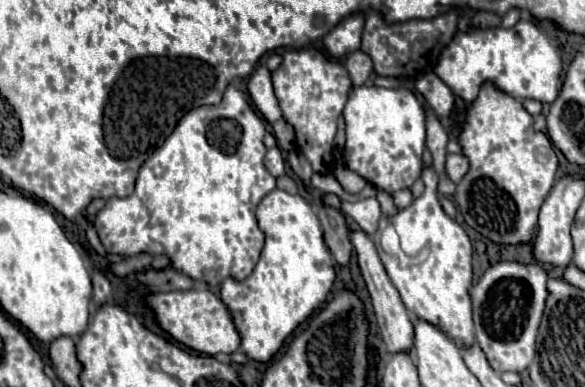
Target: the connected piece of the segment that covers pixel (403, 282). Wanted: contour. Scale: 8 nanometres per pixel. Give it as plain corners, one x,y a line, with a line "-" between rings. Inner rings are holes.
432,168
424,170
424,186
426,188
422,196
414,198
410,206
400,208
394,216
384,216
384,218
388,218
388,222
396,226
402,240
402,250
414,256
426,246
428,248
426,260
422,264
404,268
396,254
388,254
380,248
380,256
388,272
388,278
392,280
406,308
414,316
426,318
428,322
442,326
442,330
446,330
446,334
450,334
450,338
454,338
456,342
470,344
474,342
472,298
470,298
472,244
464,228
442,210
440,200
438,200
438,176
434,174

